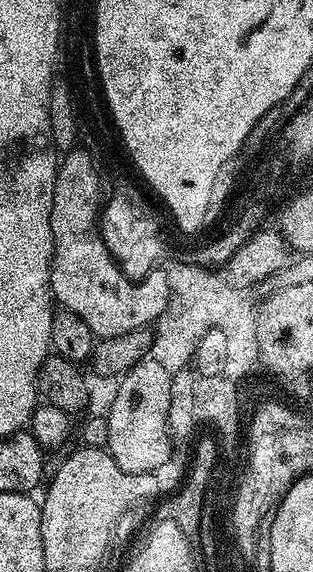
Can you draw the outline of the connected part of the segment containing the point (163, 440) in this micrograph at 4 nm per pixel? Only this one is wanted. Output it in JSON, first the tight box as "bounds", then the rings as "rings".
{"bounds":[107,356,173,474],"rings":[[[145,356],[119,379],[114,406],[107,416],[110,436],[108,455],[126,472],[151,474],[168,462],[172,454],[173,435],[168,428],[171,406],[172,374],[156,360]]]}

